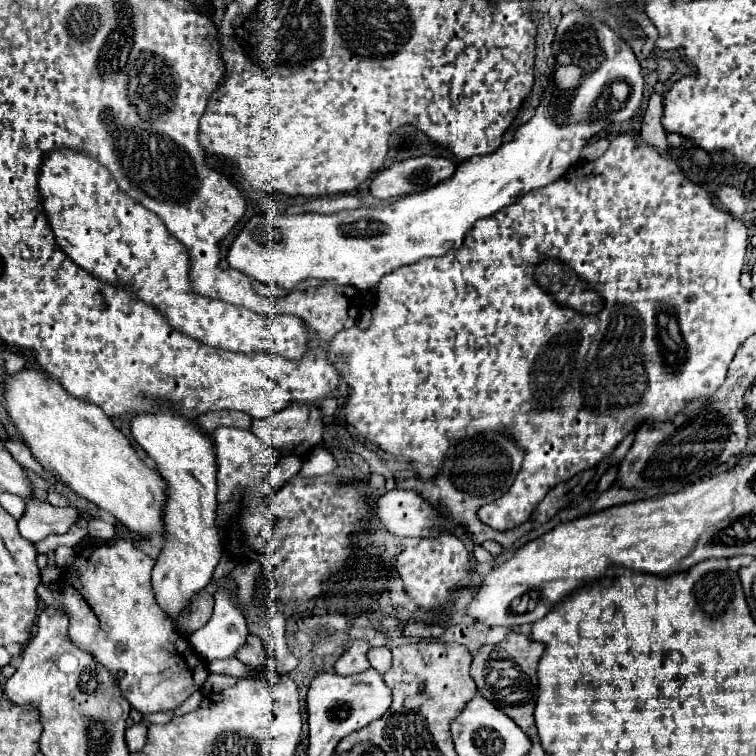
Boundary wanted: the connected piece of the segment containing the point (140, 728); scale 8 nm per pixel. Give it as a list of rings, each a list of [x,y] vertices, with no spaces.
[[[138,722],[138,724],[132,724],[126,728],[126,744],[128,744],[130,752],[142,750],[142,746],[146,744],[146,730],[148,730],[148,726],[144,722]]]

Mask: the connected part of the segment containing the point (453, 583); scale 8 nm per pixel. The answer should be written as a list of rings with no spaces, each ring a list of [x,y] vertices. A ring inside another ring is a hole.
[[[440,534],[436,538],[422,538],[418,548],[406,548],[396,556],[396,572],[404,580],[408,598],[420,610],[434,610],[450,600],[470,576],[470,554],[460,538],[454,534]]]

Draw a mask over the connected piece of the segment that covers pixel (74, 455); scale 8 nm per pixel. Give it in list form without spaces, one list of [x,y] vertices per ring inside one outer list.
[[[22,368],[12,376],[4,376],[4,400],[12,424],[22,436],[24,444],[30,448],[32,456],[40,462],[40,466],[50,472],[54,478],[70,486],[78,496],[94,502],[102,510],[114,514],[124,526],[142,536],[150,536],[152,532],[164,534],[162,528],[162,500],[166,500],[166,482],[158,478],[158,474],[148,468],[134,452],[128,438],[112,426],[110,418],[94,404],[86,404],[70,396],[54,378],[36,368]]]

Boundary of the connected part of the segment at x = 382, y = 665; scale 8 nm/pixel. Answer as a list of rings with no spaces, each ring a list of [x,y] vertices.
[[[380,646],[380,648],[370,648],[368,652],[368,660],[370,660],[370,666],[378,672],[386,672],[390,668],[390,660],[392,660],[392,654],[386,646]]]

